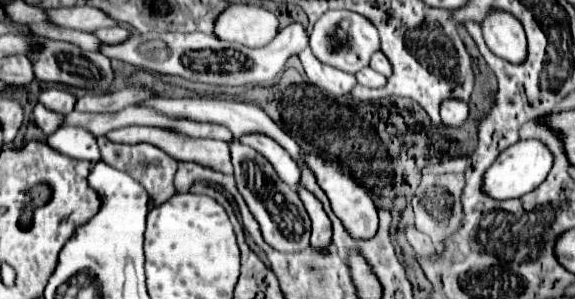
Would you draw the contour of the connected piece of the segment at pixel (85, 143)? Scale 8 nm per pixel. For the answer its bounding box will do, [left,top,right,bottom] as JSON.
[47,126,99,160]

